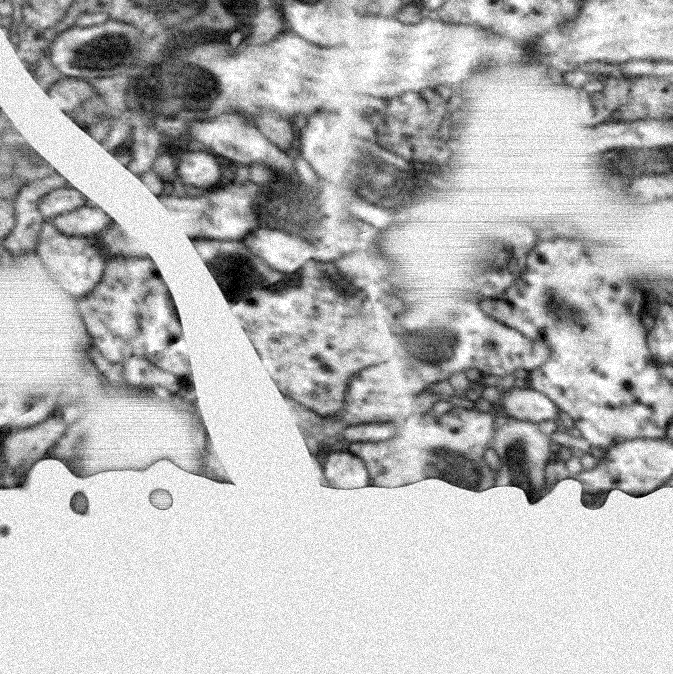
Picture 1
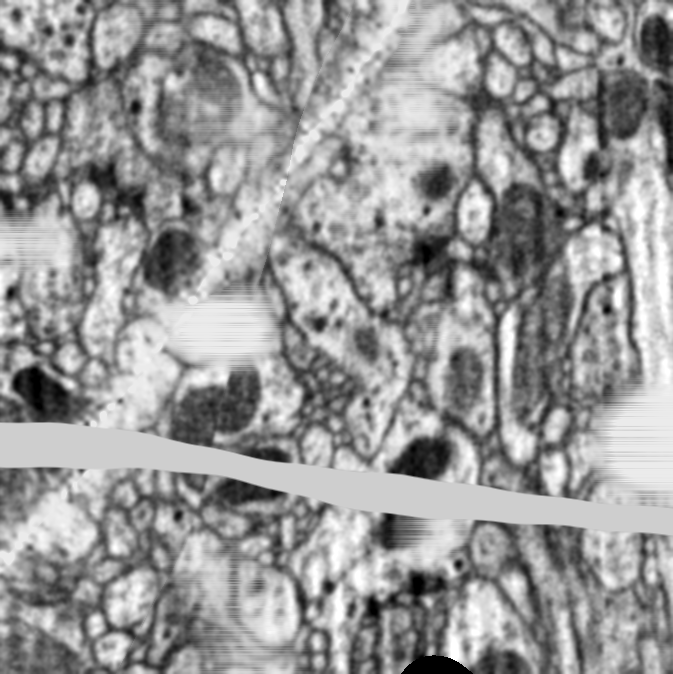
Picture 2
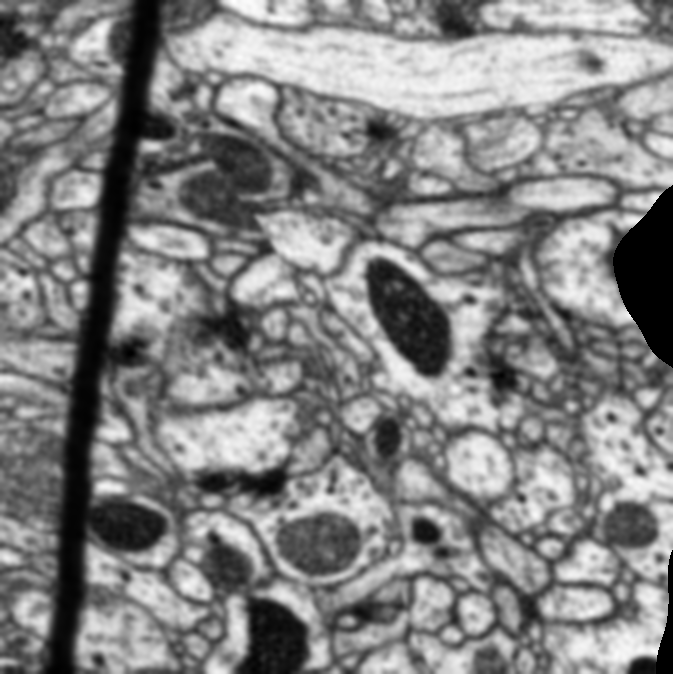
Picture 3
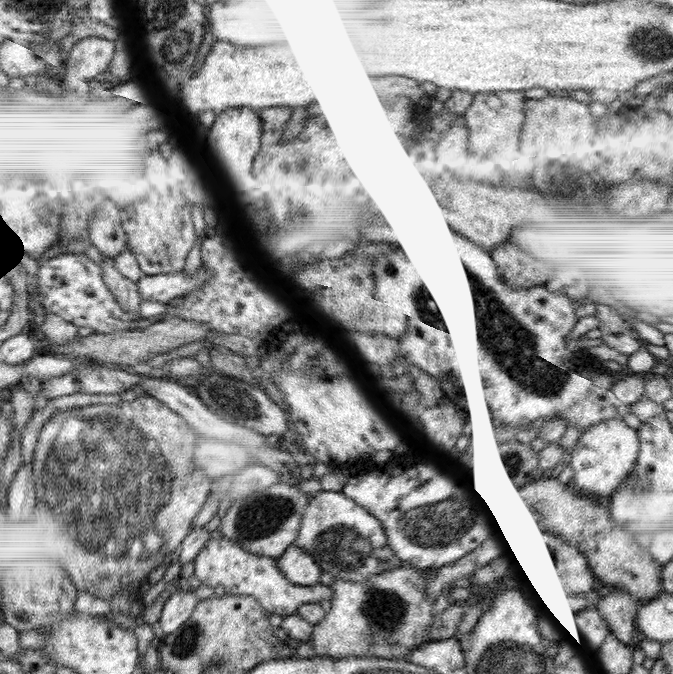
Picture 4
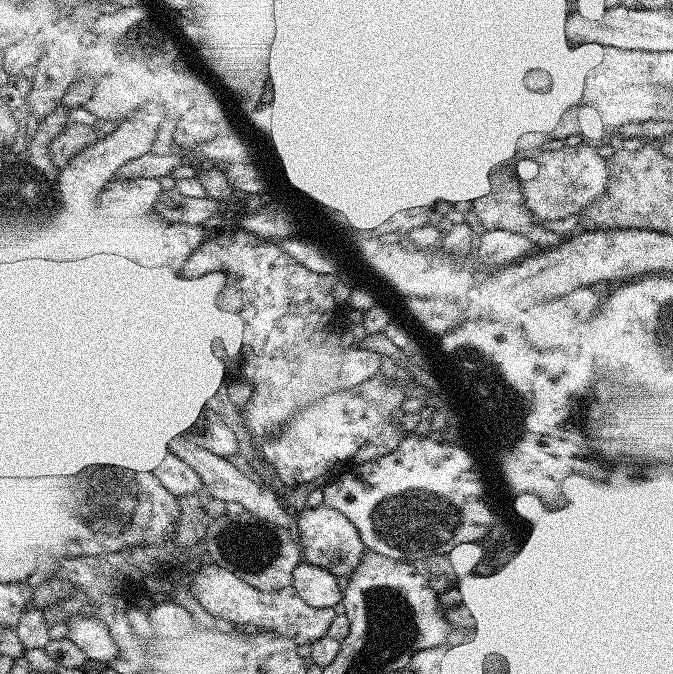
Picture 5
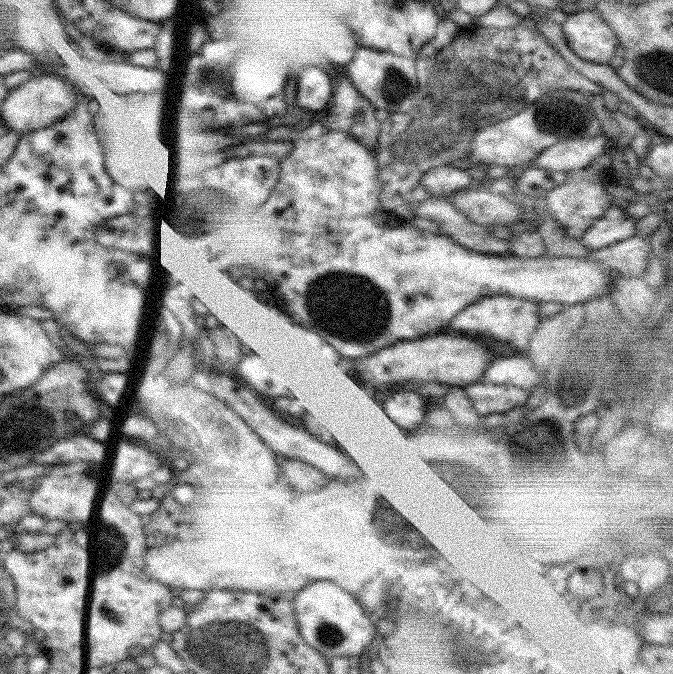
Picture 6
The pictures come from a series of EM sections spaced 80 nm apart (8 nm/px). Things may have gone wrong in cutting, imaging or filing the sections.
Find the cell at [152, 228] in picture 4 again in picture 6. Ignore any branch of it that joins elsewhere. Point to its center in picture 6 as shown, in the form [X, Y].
[508, 319]

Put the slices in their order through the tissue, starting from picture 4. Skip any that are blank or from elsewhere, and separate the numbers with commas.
4, 3, 5, 2, 1, 6

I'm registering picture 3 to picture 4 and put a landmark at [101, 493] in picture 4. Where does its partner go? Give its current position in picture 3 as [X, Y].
[27, 487]

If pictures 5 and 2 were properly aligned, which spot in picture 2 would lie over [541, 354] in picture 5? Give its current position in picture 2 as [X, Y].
[461, 542]

